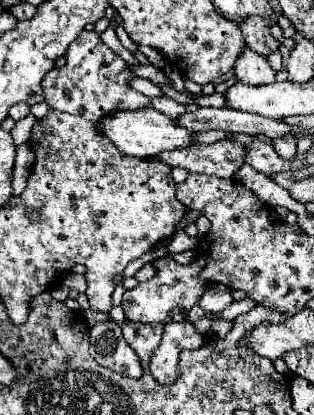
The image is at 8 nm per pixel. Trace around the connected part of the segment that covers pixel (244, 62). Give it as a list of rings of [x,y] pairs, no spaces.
[[[245,48],[245,52],[235,62],[235,78],[237,82],[243,82],[247,86],[265,86],[275,82],[275,70],[269,66],[267,58],[261,54],[255,54],[253,50]]]

